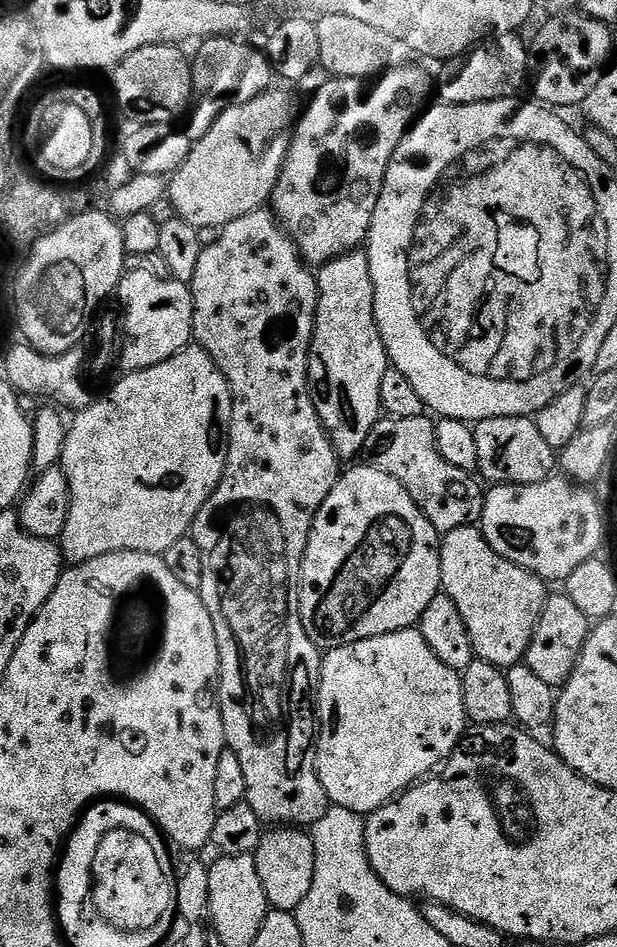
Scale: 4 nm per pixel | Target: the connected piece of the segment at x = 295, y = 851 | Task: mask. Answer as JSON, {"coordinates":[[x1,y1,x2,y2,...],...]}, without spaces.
{"coordinates":[[296,826,273,827,261,836,254,855,258,866,258,879,262,882,262,890,266,890,269,909,295,913,296,908,302,906,302,898,310,894,310,885,314,882,314,842,311,835]]}

